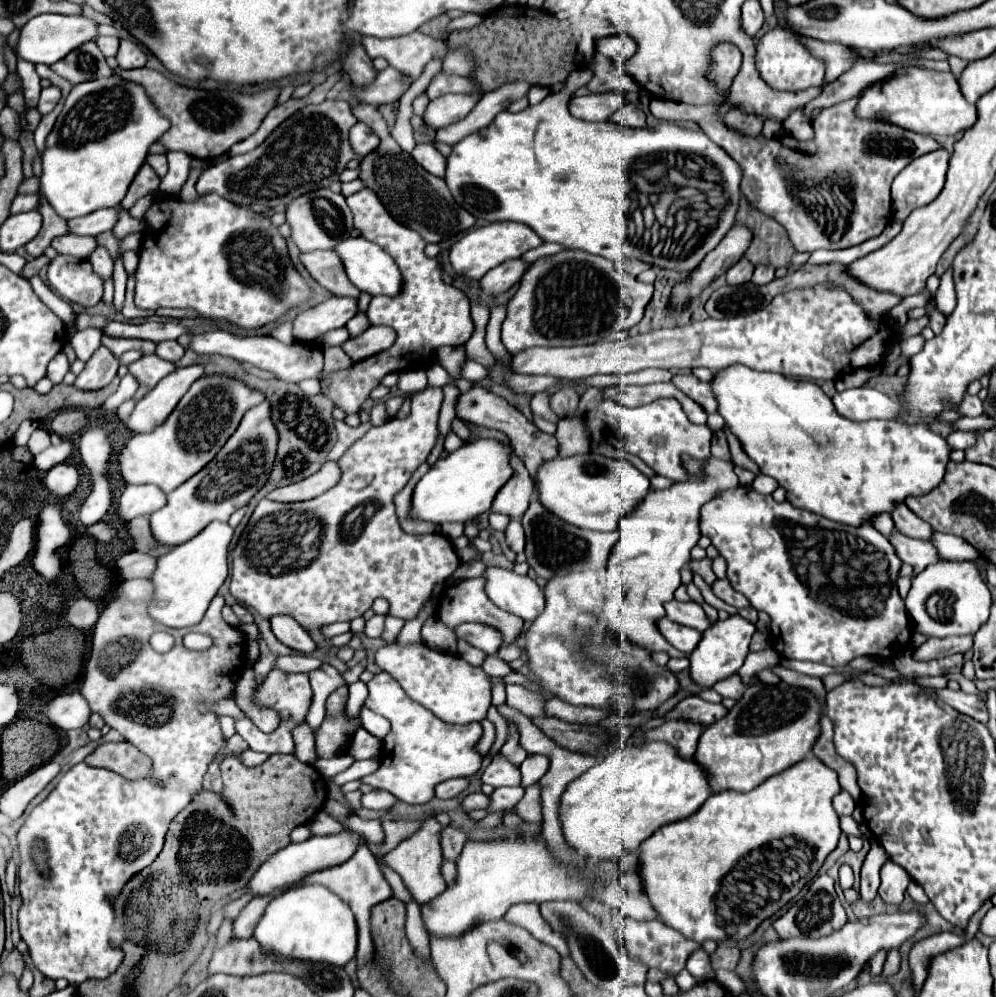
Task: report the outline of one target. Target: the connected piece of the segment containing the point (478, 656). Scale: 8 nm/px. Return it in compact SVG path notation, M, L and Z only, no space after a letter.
M459 640L459 654L461 654L461 658L465 660L465 662L483 662L483 658L485 658L485 652L479 652L477 648L471 648L465 640Z

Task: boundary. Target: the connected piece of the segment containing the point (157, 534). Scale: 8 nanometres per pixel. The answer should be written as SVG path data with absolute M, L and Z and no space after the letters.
M265 400L243 416L239 428L219 450L215 460L211 460L211 464L199 470L183 486L175 488L175 492L167 494L165 508L151 514L153 538L163 546L179 546L197 536L213 520L227 522L229 516L245 506L251 496L267 482L271 464L275 460L275 444L277 432L271 424L269 404Z

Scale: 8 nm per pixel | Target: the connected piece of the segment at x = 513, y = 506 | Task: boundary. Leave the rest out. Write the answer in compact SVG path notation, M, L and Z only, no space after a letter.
M513 454L509 464L515 472L509 478L509 482L497 492L491 510L499 512L499 514L507 514L513 520L519 520L529 506L529 498L535 492L535 484L531 480L529 470L525 468L525 464L519 456Z

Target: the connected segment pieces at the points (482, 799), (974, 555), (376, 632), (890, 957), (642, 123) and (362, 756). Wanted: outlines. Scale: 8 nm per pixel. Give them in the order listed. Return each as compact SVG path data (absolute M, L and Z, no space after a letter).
M479 792L479 794L469 794L469 796L465 796L463 802L461 802L461 808L463 808L465 812L471 812L471 810L475 810L475 808L487 808L487 804L489 804L489 796L485 796L483 792Z
M933 532L929 542L937 548L939 556L945 560L977 560L979 558L979 552L973 546L969 546L965 540L951 534Z
M373 616L371 620L367 620L367 626L365 626L365 634L369 638L381 638L383 636L383 616Z
M893 948L888 951L885 964L883 966L882 976L893 976L900 969L901 957L899 950Z
M625 104L621 106L613 116L611 116L615 122L619 122L621 126L627 126L627 128L645 128L647 126L647 116L641 108L637 108L635 104Z
M365 728L357 730L357 738L353 738L351 742L351 756L355 760L367 760L367 758L375 758L381 754L383 742L375 736L371 736Z

